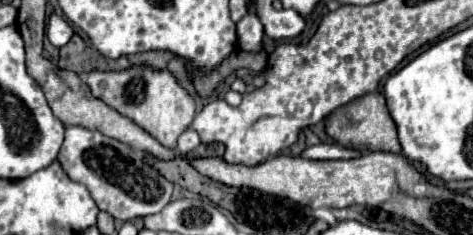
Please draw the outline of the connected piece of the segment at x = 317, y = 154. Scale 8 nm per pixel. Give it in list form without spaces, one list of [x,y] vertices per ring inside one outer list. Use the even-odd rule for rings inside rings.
[[[317,144],[317,146],[307,148],[303,152],[303,156],[311,158],[311,160],[349,160],[349,158],[361,156],[361,152],[347,150],[341,144]]]

